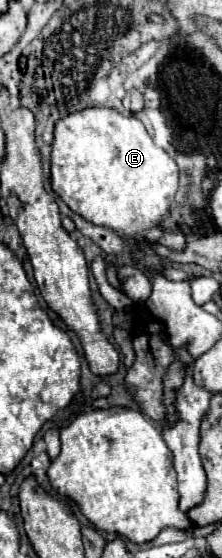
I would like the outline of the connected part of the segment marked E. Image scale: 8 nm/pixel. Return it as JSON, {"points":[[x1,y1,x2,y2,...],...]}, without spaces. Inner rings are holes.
{"points":[[93,107,61,119,55,127,51,151,51,187,83,219,123,233,123,239,133,245,165,245,173,251,183,251,187,245,187,235,179,225,175,229,163,227,169,201,175,197,179,187,177,165,153,143,147,129,135,115,121,115,115,109]]}

